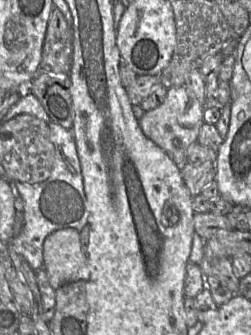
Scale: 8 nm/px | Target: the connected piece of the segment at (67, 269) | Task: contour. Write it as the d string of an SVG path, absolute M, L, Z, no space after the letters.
M63 228L45 238L43 268L55 290L68 282L89 279L88 258L82 247L79 231Z

